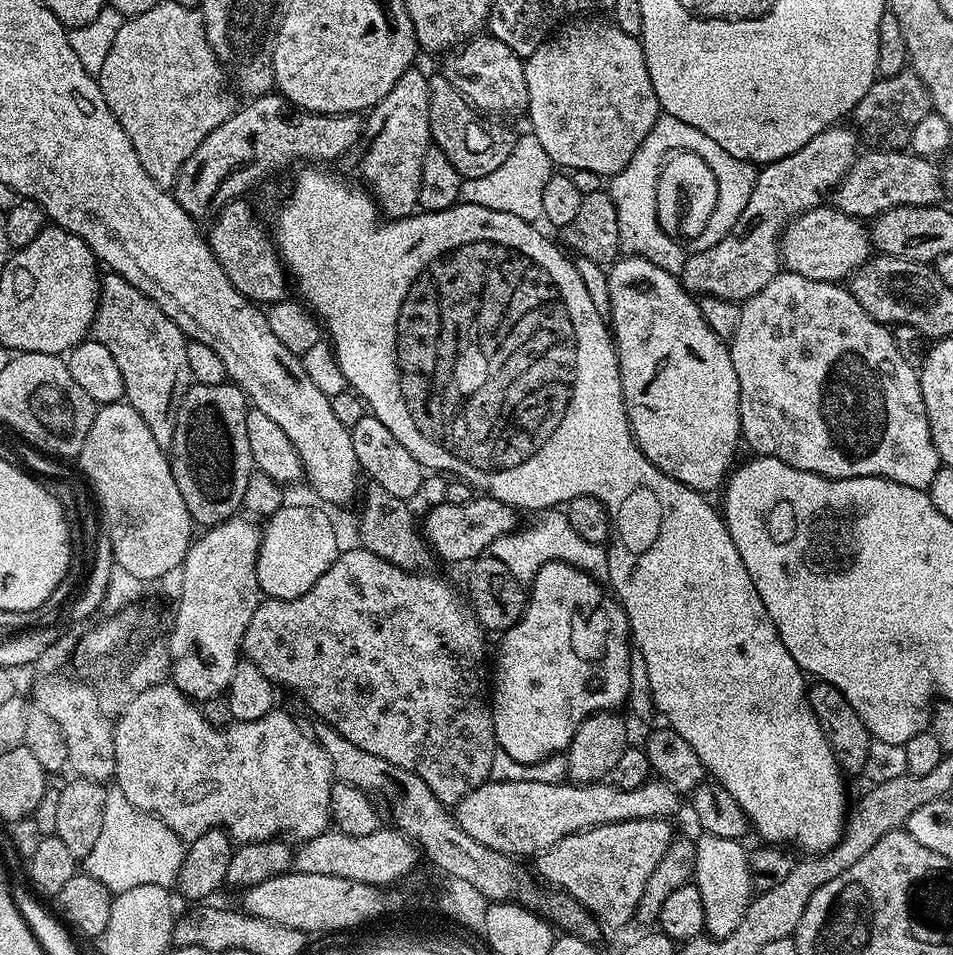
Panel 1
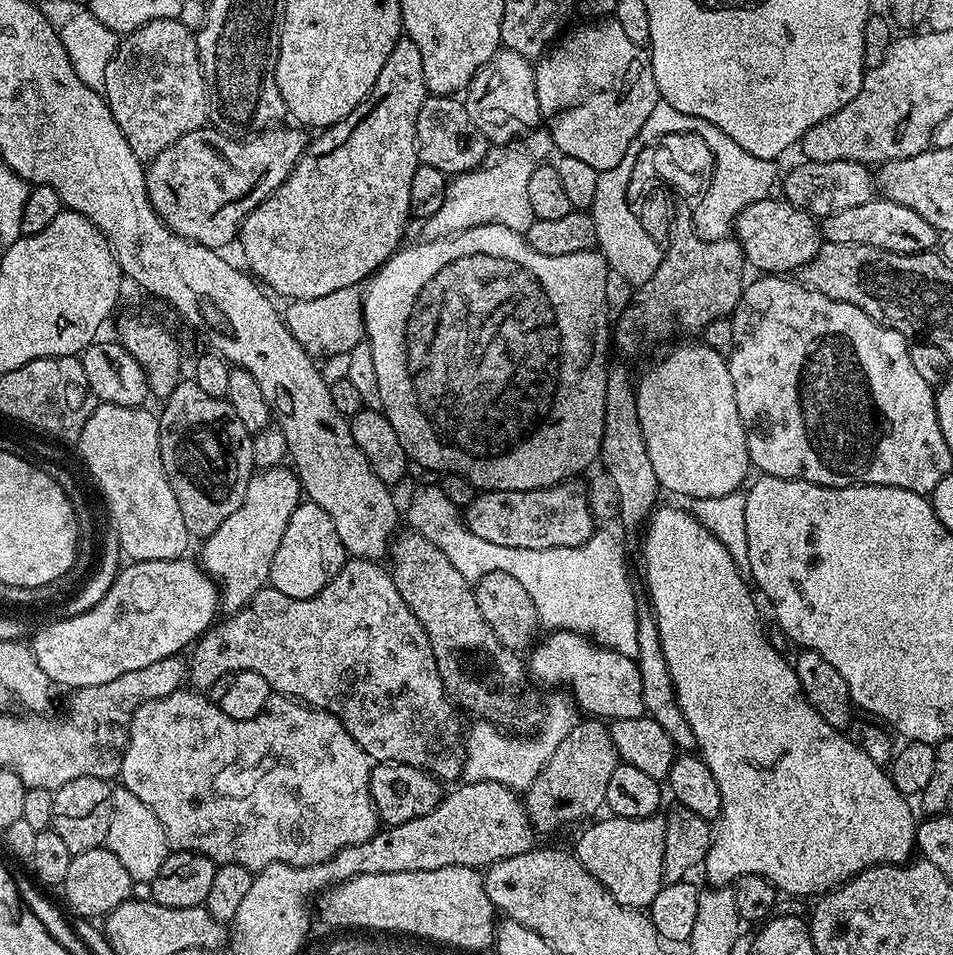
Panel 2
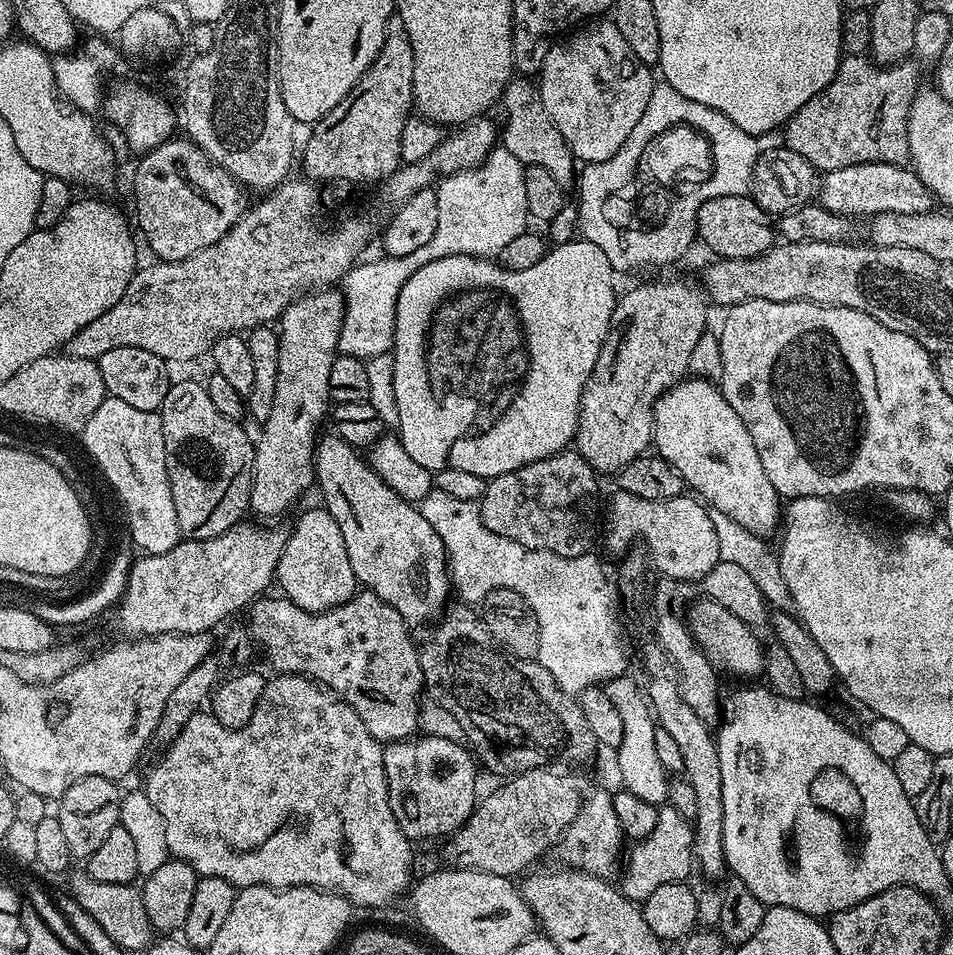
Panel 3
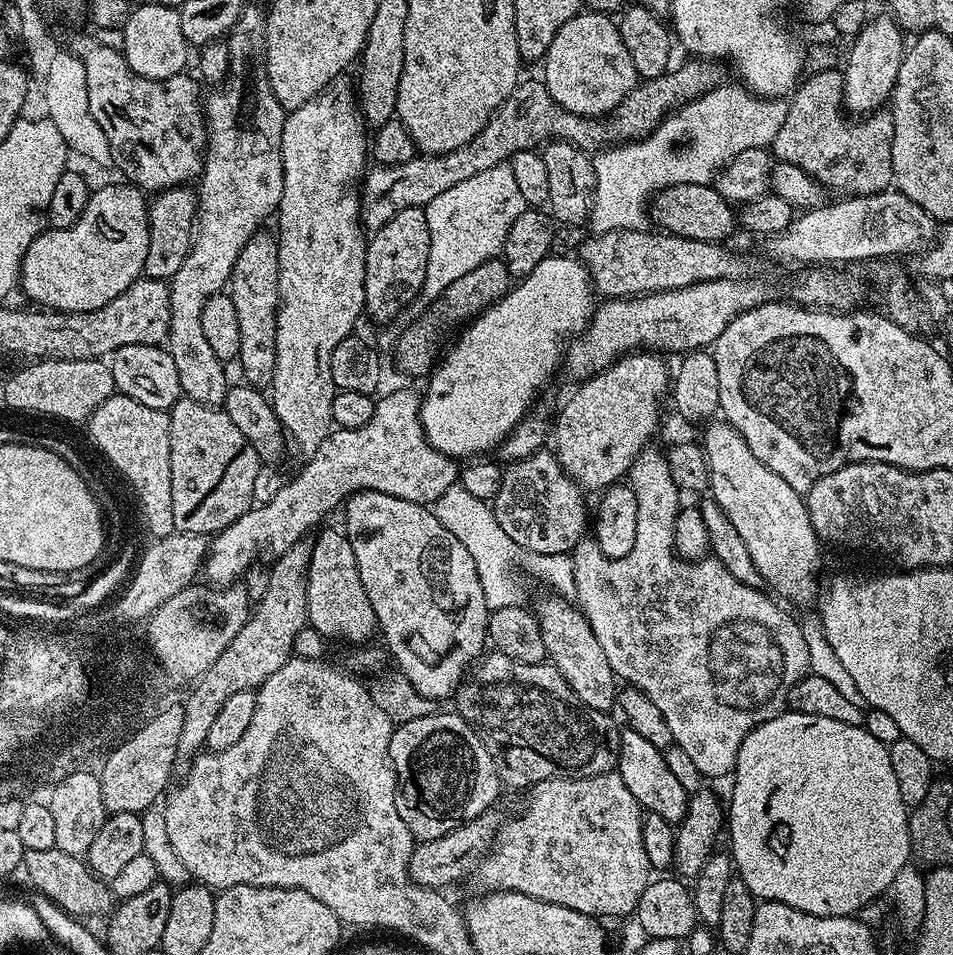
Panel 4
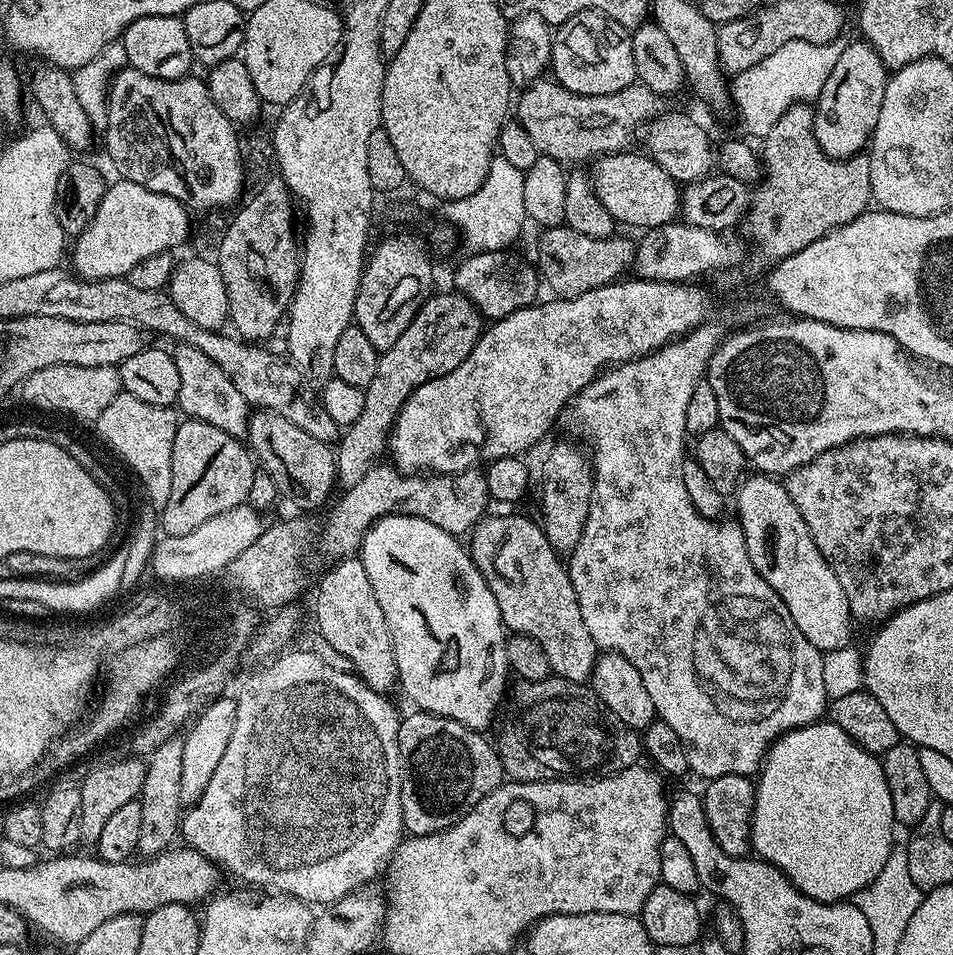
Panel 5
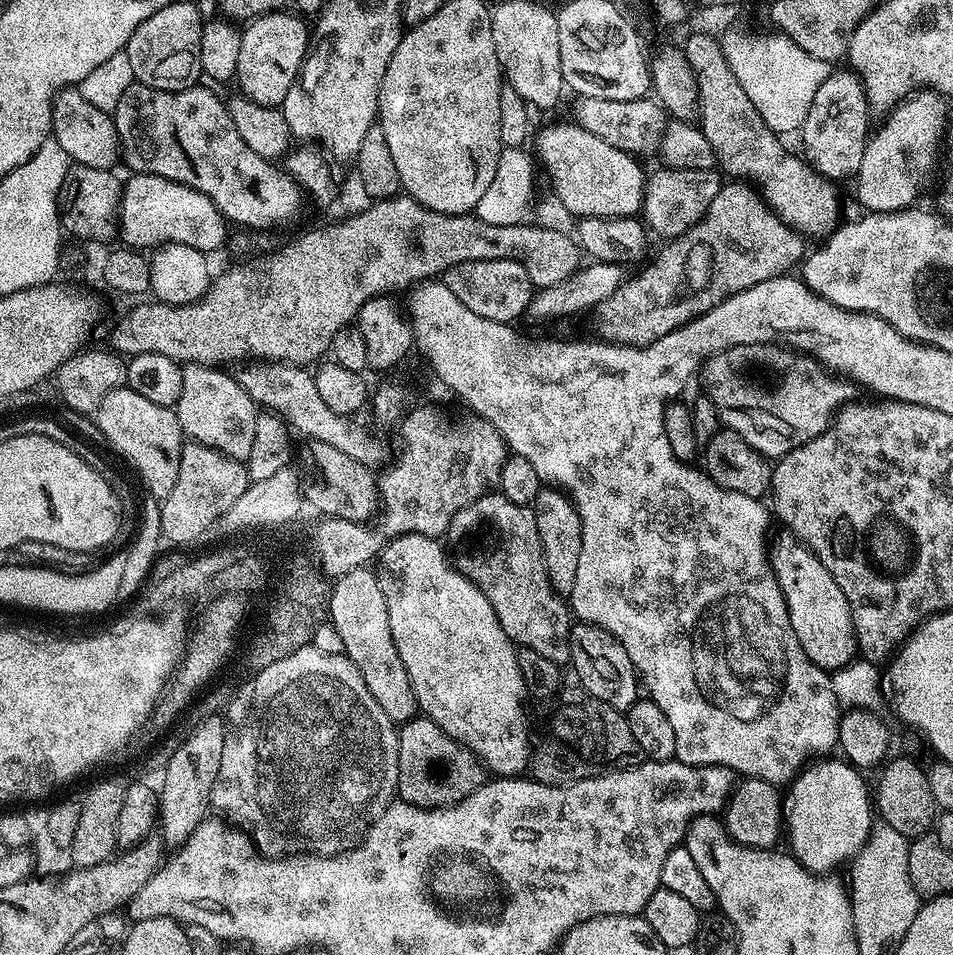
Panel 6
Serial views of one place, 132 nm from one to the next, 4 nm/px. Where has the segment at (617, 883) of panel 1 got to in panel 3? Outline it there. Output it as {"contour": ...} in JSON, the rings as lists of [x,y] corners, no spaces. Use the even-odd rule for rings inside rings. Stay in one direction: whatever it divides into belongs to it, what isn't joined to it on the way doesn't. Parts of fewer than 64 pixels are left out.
{"contour":[[[667,806],[661,807],[658,826],[654,826],[654,831],[646,838],[635,841],[631,845],[632,849],[627,849],[626,859],[622,864],[622,875],[619,877],[621,880],[618,880],[618,887],[625,898],[633,902],[642,902],[650,898],[650,894],[654,894],[658,886],[687,881],[692,868],[694,872],[692,832],[693,821],[678,814],[678,810]]]}

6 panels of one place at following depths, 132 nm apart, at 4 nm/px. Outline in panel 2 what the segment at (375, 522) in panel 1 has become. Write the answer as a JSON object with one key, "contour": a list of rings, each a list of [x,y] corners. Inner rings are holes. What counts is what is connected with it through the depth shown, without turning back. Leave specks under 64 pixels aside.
{"contour":[[[411,530],[401,531],[390,545],[390,575],[398,594],[402,594],[402,602],[410,606],[414,618],[430,638],[430,650],[434,650],[434,662],[438,662],[438,674],[442,678],[442,686],[449,700],[457,709],[473,712],[473,717],[489,720],[493,726],[508,726],[520,712],[520,699],[524,696],[524,687],[530,684],[526,675],[525,663],[517,653],[510,651],[494,638],[486,618],[482,618],[482,610],[478,610],[476,593],[473,585],[454,566],[447,561],[442,550],[421,532]]]}

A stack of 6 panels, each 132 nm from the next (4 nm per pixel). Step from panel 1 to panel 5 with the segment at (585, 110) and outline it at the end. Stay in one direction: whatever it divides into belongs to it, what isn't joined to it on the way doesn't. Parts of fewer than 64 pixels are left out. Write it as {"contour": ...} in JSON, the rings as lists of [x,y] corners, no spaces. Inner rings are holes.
{"contour":[[[579,12],[555,29],[552,37],[551,75],[574,94],[614,94],[637,83],[632,33],[601,12]]]}

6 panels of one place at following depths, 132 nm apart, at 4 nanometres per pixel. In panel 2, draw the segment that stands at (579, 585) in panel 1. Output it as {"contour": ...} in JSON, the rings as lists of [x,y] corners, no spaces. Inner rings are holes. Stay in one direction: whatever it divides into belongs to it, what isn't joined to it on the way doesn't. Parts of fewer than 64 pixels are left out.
{"contour":[[[556,630],[543,640],[544,637],[531,649],[532,657],[526,660],[527,671],[535,683],[537,680],[540,684],[556,684],[561,680],[569,684],[570,695],[581,713],[591,713],[608,722],[645,715],[639,668],[633,657],[623,656],[615,648],[602,648],[576,632]]]}

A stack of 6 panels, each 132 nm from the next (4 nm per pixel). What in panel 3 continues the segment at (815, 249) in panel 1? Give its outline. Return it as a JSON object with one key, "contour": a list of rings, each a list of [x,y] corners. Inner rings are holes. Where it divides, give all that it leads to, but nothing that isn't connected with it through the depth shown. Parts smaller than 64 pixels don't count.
{"contour":[[[748,194],[710,198],[706,202],[702,202],[702,206],[696,210],[694,223],[699,243],[704,243],[713,252],[711,255],[721,260],[754,258],[773,247],[774,241],[778,236],[777,229],[774,227],[773,217],[769,213],[764,212],[762,206],[758,206],[758,202],[753,200],[751,195]]]}

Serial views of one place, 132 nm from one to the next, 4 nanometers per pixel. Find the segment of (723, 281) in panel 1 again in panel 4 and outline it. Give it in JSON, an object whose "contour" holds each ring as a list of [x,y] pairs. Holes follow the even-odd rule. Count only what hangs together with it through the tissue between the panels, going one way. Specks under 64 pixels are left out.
{"contour":[[[637,350],[603,368],[594,376],[579,385],[580,388],[564,404],[556,424],[554,420],[554,451],[558,462],[566,470],[566,474],[581,489],[589,493],[599,493],[612,484],[623,481],[627,477],[632,463],[645,451],[648,438],[655,432],[660,422],[660,399],[665,399],[670,388],[670,364],[664,361],[663,355],[652,350]]]}

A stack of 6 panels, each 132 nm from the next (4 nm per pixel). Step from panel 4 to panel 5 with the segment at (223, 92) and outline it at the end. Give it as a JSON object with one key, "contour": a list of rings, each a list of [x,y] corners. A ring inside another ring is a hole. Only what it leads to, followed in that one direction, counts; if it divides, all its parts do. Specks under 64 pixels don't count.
{"contour":[[[177,343],[171,349],[174,358],[174,366],[178,366],[178,398],[176,404],[179,411],[187,419],[208,422],[210,426],[216,426],[225,434],[237,438],[248,435],[248,418],[250,406],[242,394],[238,394],[234,382],[223,373],[221,366],[208,358],[194,346]]]}

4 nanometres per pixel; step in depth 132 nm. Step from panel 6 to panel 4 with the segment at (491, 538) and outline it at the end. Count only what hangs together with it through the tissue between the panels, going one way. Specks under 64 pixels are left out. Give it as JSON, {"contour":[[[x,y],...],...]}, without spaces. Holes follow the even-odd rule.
{"contour":[[[552,598],[556,600],[544,600],[534,608],[536,621],[542,630],[542,642],[546,642],[548,660],[560,671],[562,678],[574,690],[574,694],[590,710],[611,713],[618,704],[618,677],[610,666],[610,658],[606,658],[606,653],[602,651],[602,646],[598,643],[598,638],[594,638],[594,630],[590,622],[585,618],[583,612],[575,603],[564,598]]]}

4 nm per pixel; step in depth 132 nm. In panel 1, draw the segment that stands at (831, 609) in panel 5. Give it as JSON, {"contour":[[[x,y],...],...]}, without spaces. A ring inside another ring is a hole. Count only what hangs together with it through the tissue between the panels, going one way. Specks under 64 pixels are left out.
{"contour":[[[621,255],[607,269],[610,296],[610,331],[614,337],[616,345],[616,357],[618,358],[618,367],[620,368],[620,381],[624,391],[624,409],[628,415],[628,424],[632,427],[632,436],[636,439],[637,446],[642,450],[642,454],[662,474],[682,482],[682,486],[690,486],[696,492],[712,494],[716,487],[719,489],[725,483],[730,469],[733,467],[732,459],[736,456],[736,447],[741,447],[742,437],[740,434],[740,391],[738,390],[738,374],[734,374],[734,362],[729,345],[706,326],[706,318],[702,318],[702,310],[699,303],[694,299],[693,293],[687,292],[684,285],[673,273],[662,270],[662,266],[654,266],[641,256]]]}

